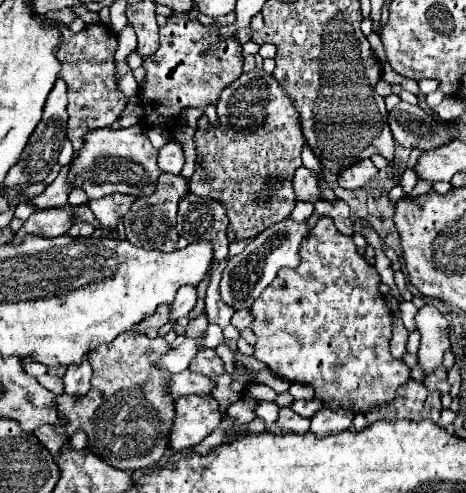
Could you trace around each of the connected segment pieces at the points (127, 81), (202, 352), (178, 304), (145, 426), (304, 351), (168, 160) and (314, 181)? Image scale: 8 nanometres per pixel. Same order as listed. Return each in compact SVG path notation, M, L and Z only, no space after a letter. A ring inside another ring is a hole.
M128 72L128 74L120 80L118 88L120 88L120 94L124 94L126 98L134 98L134 96L138 94L138 82L134 80L132 72Z
M200 348L198 356L192 360L190 364L190 372L196 372L196 374L204 374L204 376L220 376L224 374L224 362L222 358L218 356L213 348Z
M192 286L180 288L174 304L170 306L170 324L174 324L180 316L188 316L188 312L194 308L194 304L196 304L196 290Z
M124 332L124 336L116 336L112 344L102 344L96 348L96 352L88 354L88 362L94 370L92 374L92 388L84 396L68 396L62 394L58 396L58 412L62 420L66 420L62 426L42 426L34 430L34 436L56 456L60 448L66 444L68 436L76 434L78 430L84 430L88 436L88 450L92 454L100 456L106 464L112 464L112 468L124 470L124 472L134 472L134 470L148 470L154 464L160 462L164 456L164 450L170 448L168 436L174 420L174 400L168 396L168 380L170 372L164 372L156 368L156 360L164 356L164 352L170 350L170 344L164 338L154 338L150 340L146 334L136 334L136 332Z
M322 216L314 228L308 232L308 236L304 238L304 244L300 244L300 266L298 268L282 268L276 276L276 280L260 294L260 298L252 304L250 308L252 314L252 332L256 334L256 344L254 344L254 358L264 362L276 376L288 380L288 382L300 382L300 384L308 384L314 388L316 398L324 400L324 408L330 410L338 410L338 408L346 408L352 414L360 414L360 412L370 412L374 408L386 406L394 400L398 386L402 386L404 382L410 380L410 368L398 360L392 358L390 354L390 338L392 338L392 310L388 308L384 296L380 294L380 274L374 270L374 266L370 266L356 250L354 242L350 236L338 232L338 228L334 226L334 220L328 216Z
M174 140L168 142L166 146L160 148L158 154L158 166L162 172L170 172L170 174L180 174L182 166L184 166L184 152L182 146L176 144Z
M300 166L292 178L292 186L296 192L296 200L316 202L320 200L320 188L318 188L318 174Z

